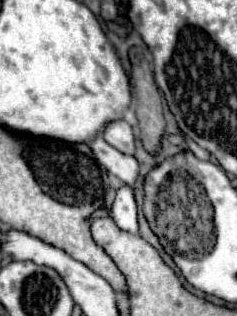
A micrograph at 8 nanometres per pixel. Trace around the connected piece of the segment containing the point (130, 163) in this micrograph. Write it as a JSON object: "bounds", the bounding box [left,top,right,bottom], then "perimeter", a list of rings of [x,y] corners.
{"bounds":[90,137,138,187],"perimeter":[[[96,137],[92,143],[90,143],[98,163],[102,167],[108,169],[108,173],[116,175],[118,179],[122,179],[126,185],[134,187],[136,179],[138,179],[138,161],[132,157],[132,155],[124,155],[120,151],[116,151],[112,145],[108,145],[102,137]]]}

